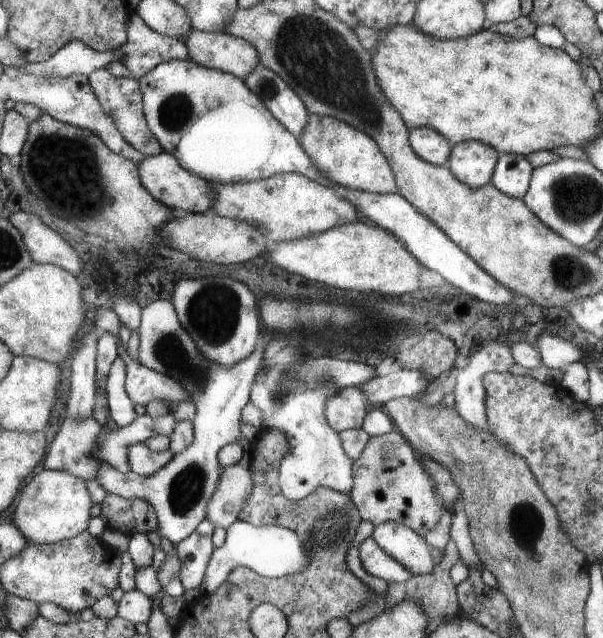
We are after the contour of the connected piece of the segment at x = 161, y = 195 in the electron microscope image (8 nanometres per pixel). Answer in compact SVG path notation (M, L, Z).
M162 151L159 155L144 156L144 160L137 164L140 180L145 186L147 192L151 194L154 200L161 201L168 208L181 208L189 213L205 213L214 206L214 188L203 177L197 173L187 170L175 156Z

